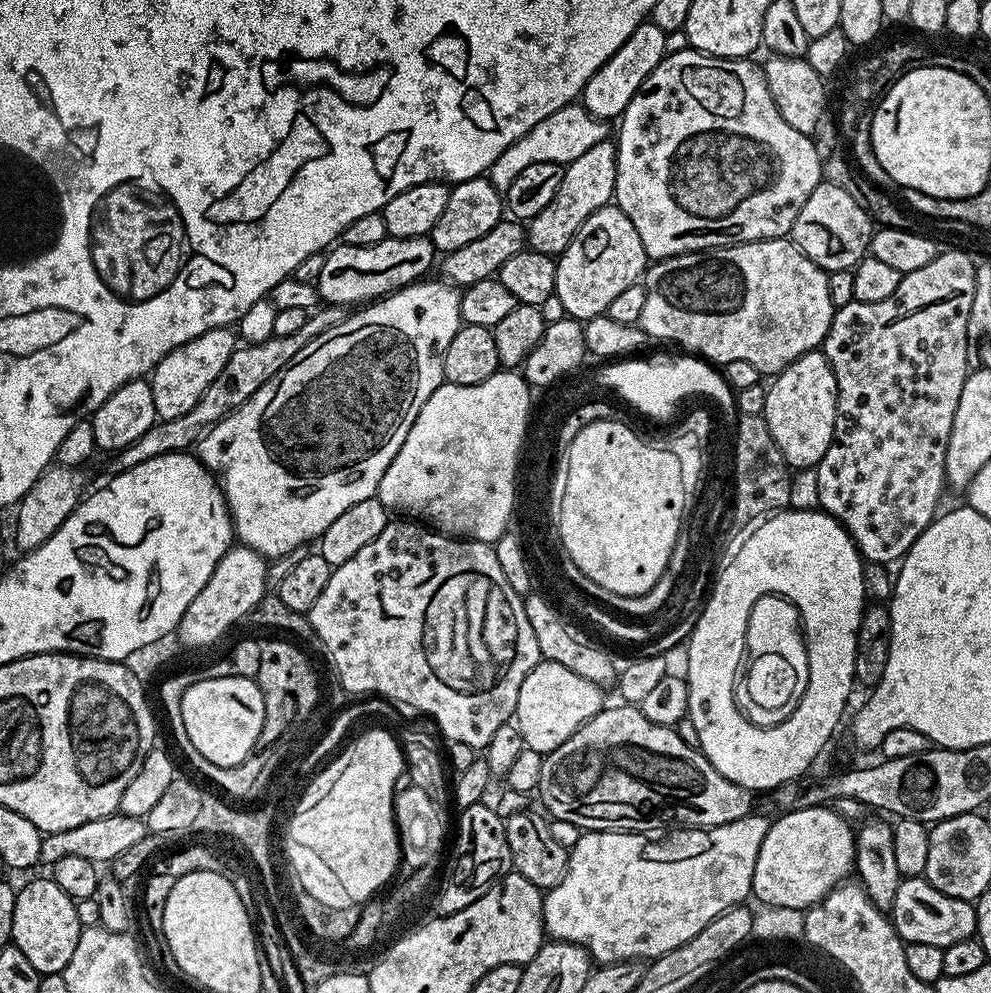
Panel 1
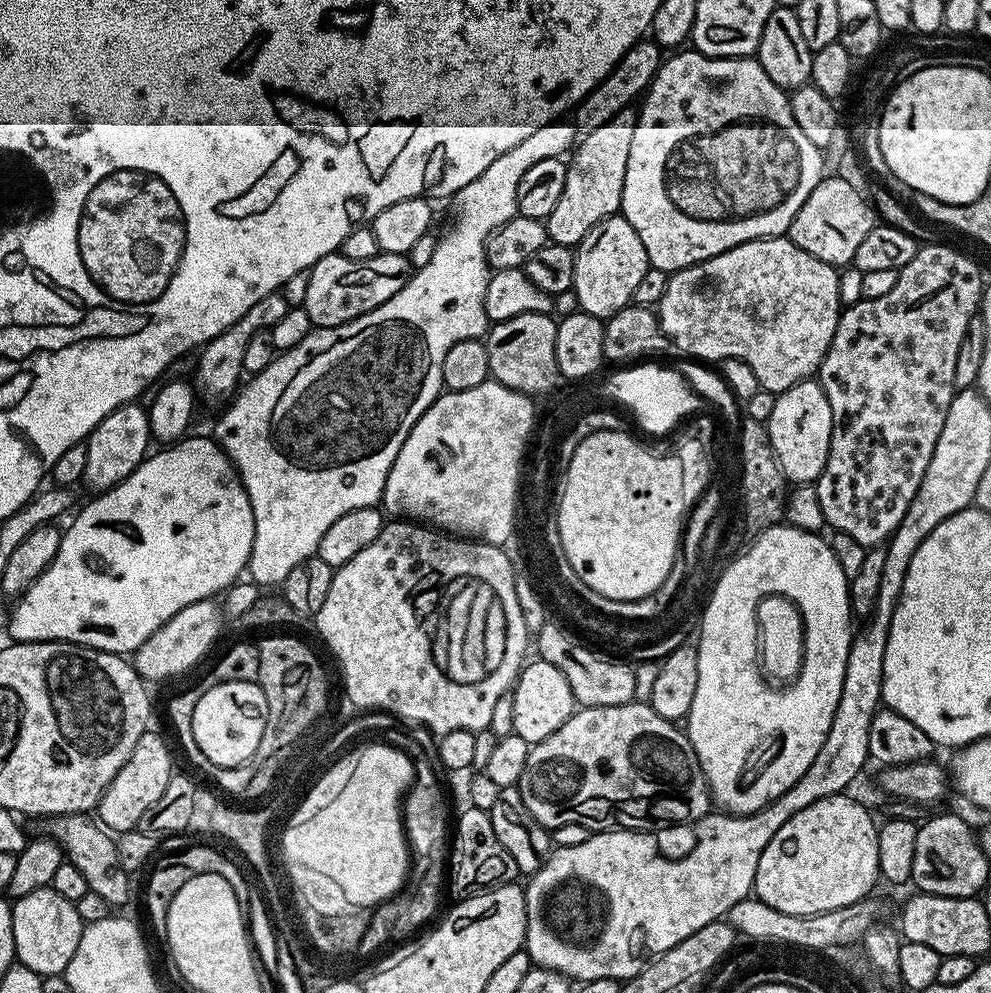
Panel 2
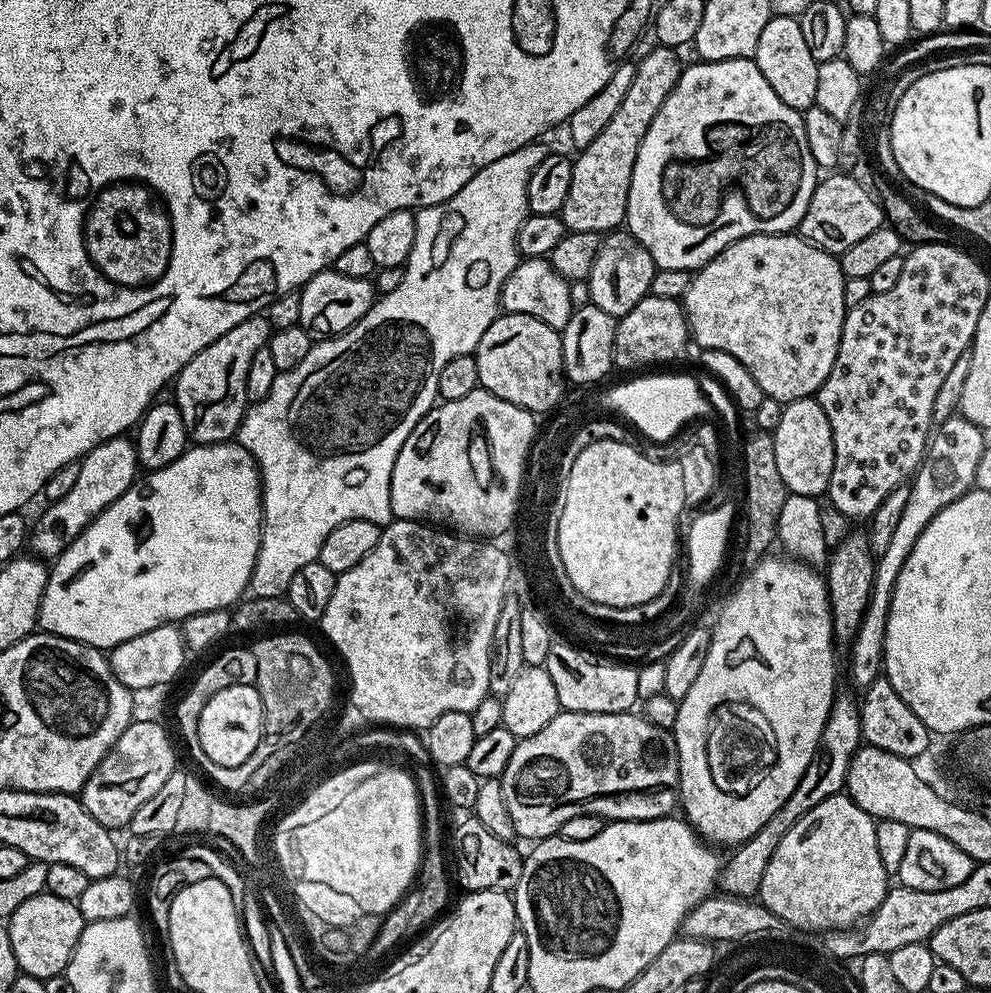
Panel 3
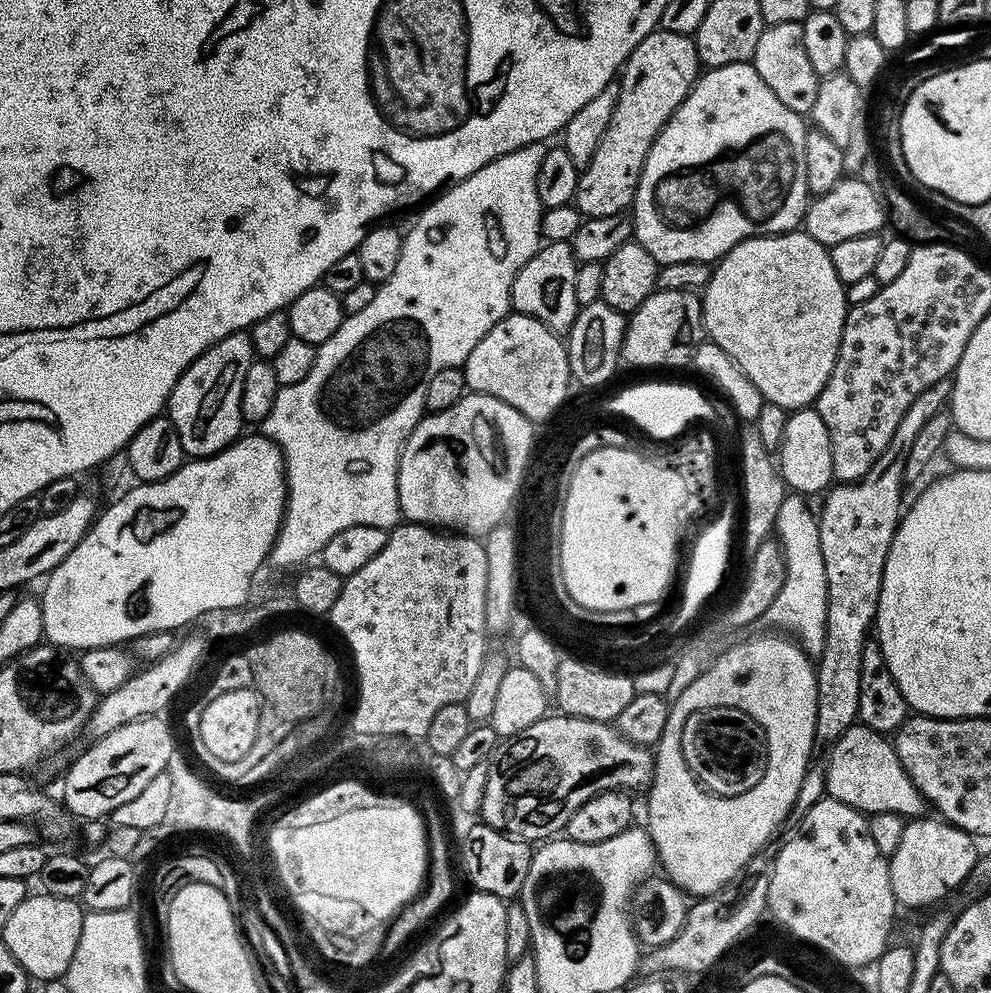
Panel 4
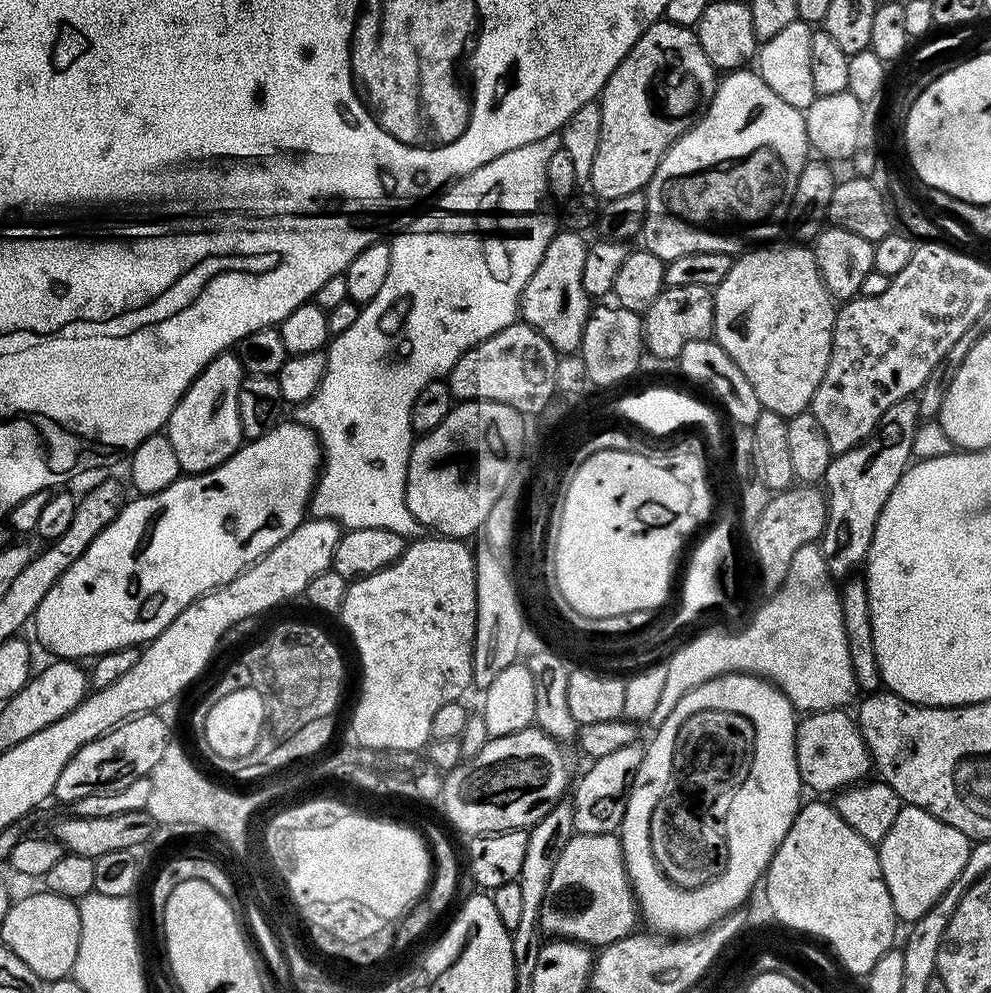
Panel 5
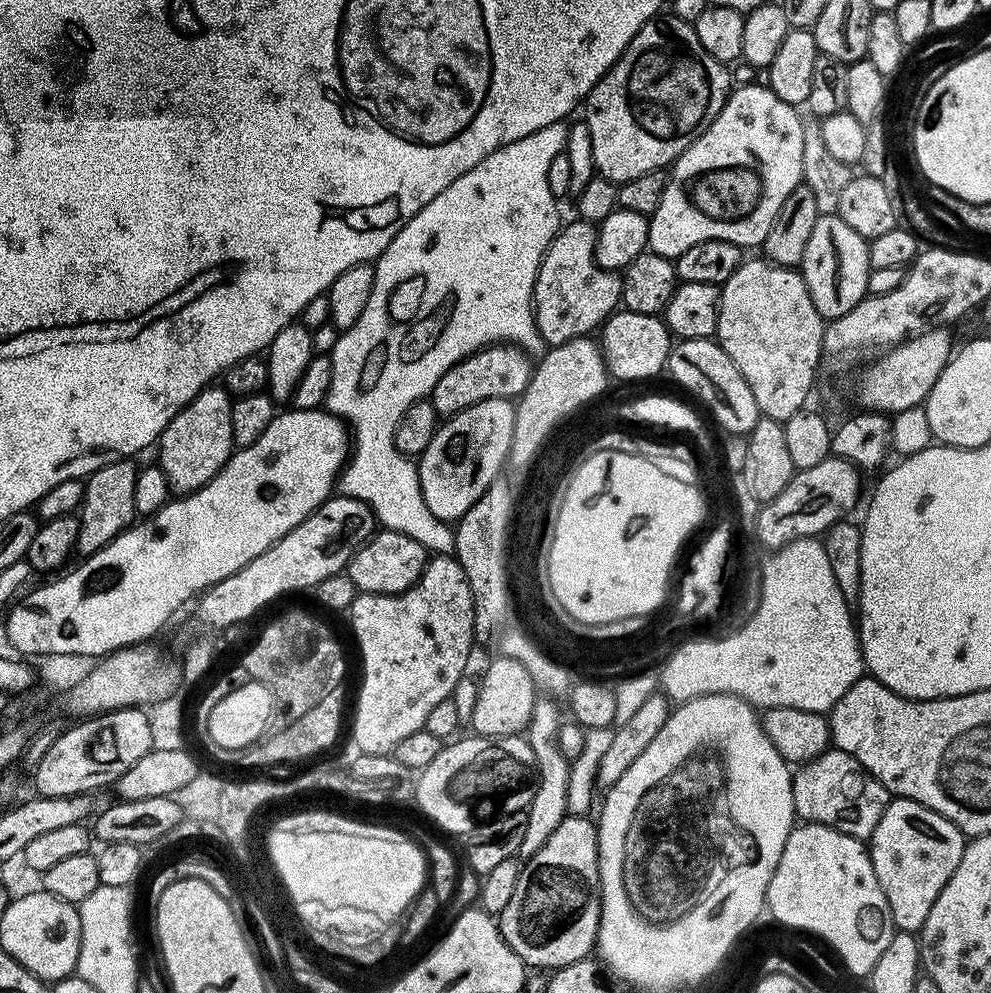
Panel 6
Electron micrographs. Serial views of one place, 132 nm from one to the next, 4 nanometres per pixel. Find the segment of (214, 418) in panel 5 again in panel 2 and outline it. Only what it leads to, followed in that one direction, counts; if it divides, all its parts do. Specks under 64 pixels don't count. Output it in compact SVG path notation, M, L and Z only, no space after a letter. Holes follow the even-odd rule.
M279 291L266 294L266 298L254 302L254 306L250 306L250 310L246 314L242 314L242 318L238 318L238 322L234 322L234 326L230 326L225 332L212 339L210 343L205 344L199 353L201 356L200 365L196 368L196 380L194 379L195 391L203 399L205 396L208 400L214 399L215 396L224 396L227 392L235 393L241 383L240 376L242 377L244 372L242 354L245 352L250 338L259 332L271 330L274 322L278 322L278 318L283 318L288 309L286 298Z

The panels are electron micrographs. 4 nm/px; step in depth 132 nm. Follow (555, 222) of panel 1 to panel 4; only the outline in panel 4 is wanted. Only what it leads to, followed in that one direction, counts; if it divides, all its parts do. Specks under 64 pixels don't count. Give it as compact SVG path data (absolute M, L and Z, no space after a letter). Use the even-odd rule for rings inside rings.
M657 30L638 42L619 73L620 93L610 126L606 126L606 134L602 134L602 142L598 142L598 150L594 150L594 158L590 158L580 173L574 203L581 217L602 218L602 214L618 214L631 209L640 171L652 144L674 110L682 106L701 68L693 37Z

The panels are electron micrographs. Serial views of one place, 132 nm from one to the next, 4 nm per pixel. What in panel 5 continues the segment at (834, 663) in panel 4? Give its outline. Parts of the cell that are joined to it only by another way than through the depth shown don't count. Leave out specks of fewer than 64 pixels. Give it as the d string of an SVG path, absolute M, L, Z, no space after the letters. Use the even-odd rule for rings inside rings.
M907 396L882 414L875 432L863 444L833 455L830 466L826 466L822 484L828 497L828 521L819 545L833 580L849 579L855 573L852 571L867 561L882 508L913 459L914 434L921 423L917 397Z

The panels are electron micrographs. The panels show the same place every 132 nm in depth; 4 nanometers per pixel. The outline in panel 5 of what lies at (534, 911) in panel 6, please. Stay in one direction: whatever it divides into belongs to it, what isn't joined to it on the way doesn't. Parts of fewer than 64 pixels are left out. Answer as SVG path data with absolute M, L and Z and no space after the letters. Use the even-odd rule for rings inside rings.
M576 832L566 842L562 854L558 854L558 862L554 862L554 870L550 874L550 882L540 907L541 933L557 940L575 940L578 944L599 950L605 944L633 935L637 931L636 920L638 924L638 905L626 874L619 835Z

